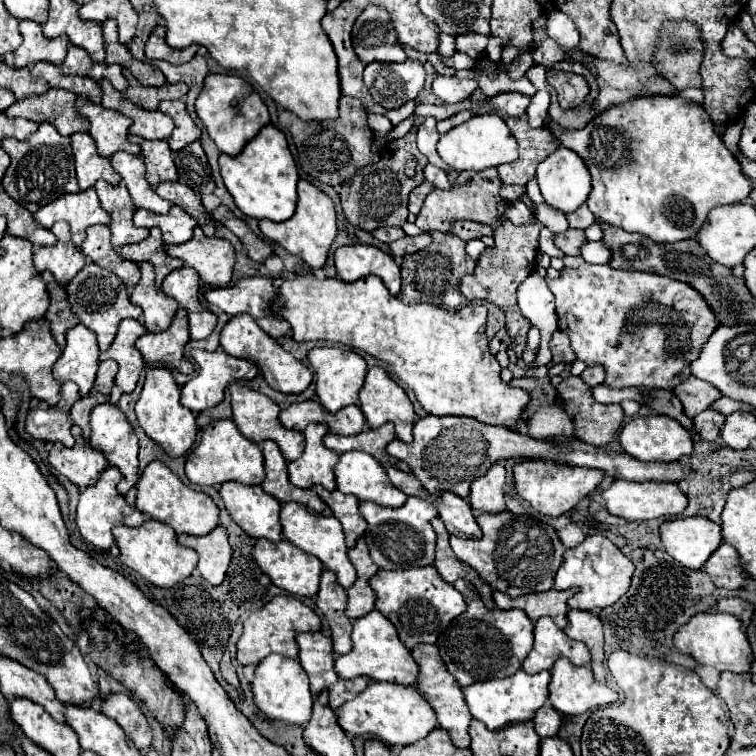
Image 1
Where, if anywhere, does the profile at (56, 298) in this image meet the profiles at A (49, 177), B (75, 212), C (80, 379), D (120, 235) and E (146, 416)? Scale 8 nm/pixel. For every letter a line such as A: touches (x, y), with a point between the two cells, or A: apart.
A: apart
B: apart
C: touches (66, 335)
D: apart
E: apart

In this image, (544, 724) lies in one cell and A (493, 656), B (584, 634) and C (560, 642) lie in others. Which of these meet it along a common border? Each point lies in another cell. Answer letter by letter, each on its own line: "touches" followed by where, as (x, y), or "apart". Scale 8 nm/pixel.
A: apart
B: apart
C: apart

